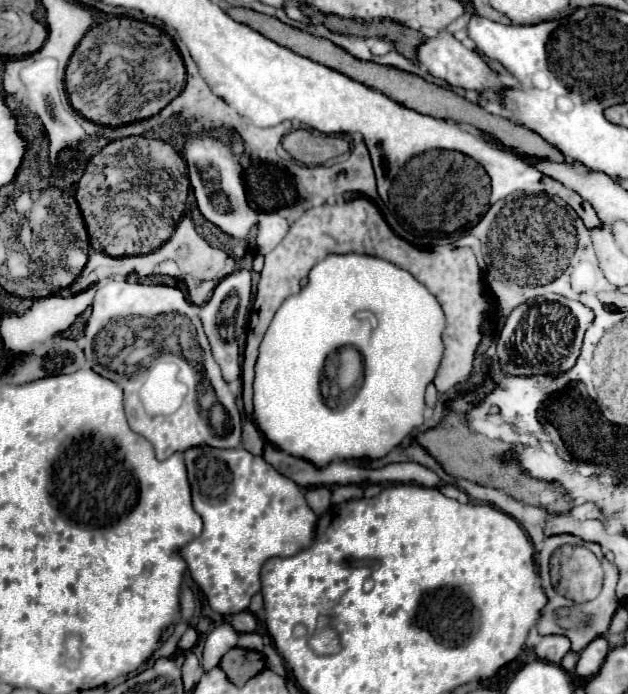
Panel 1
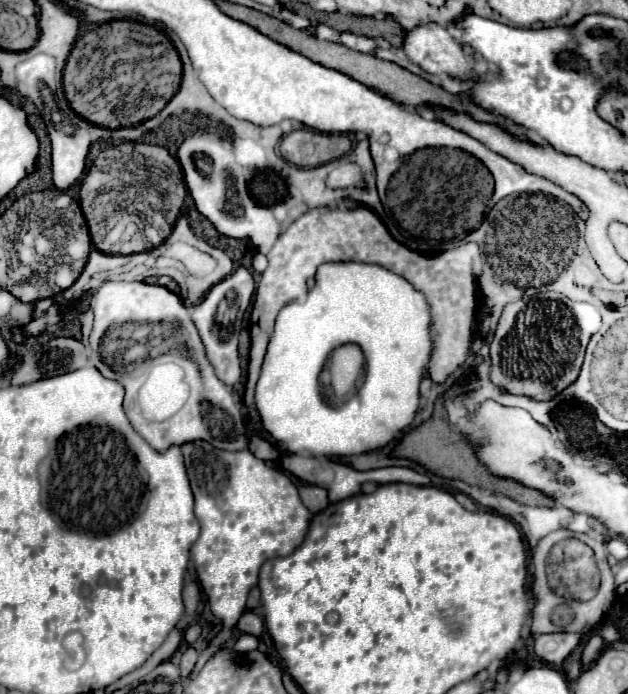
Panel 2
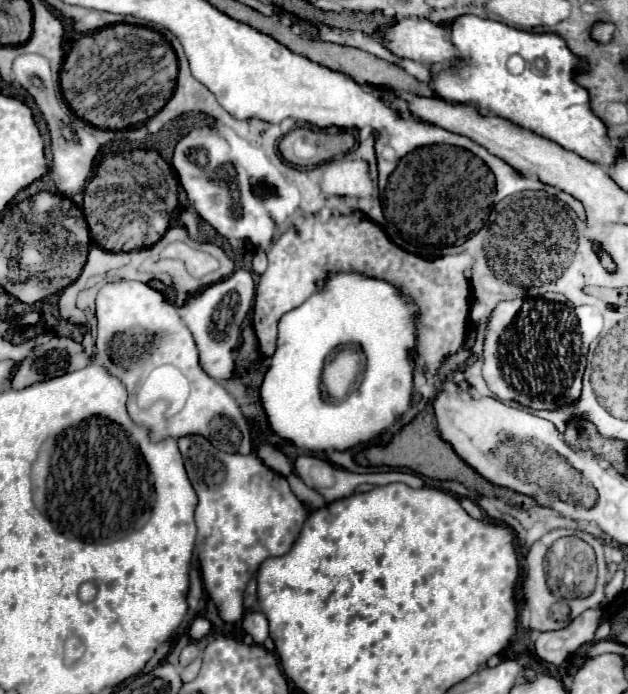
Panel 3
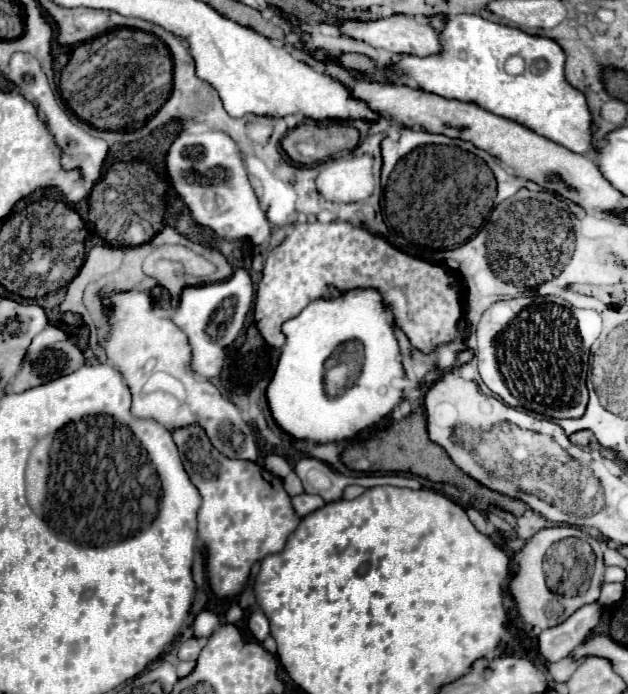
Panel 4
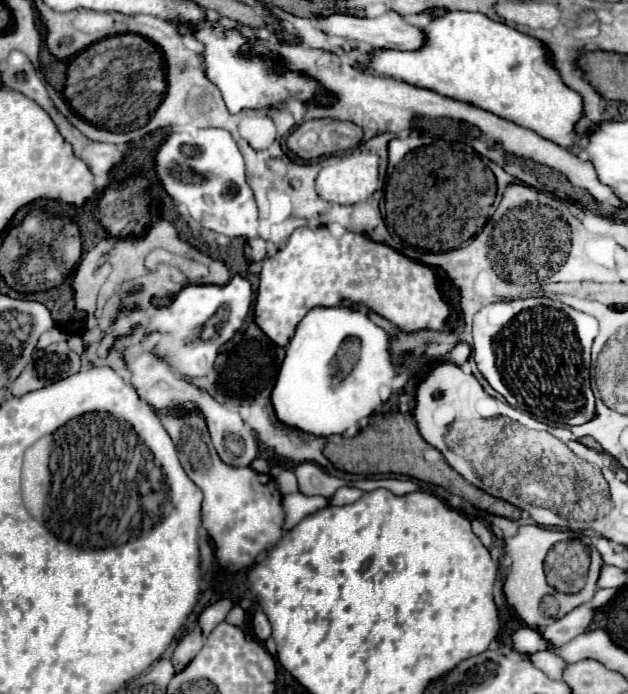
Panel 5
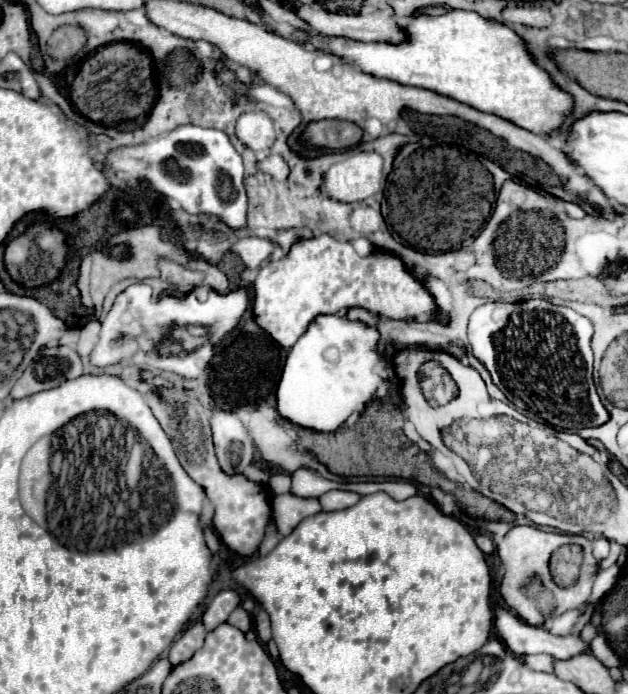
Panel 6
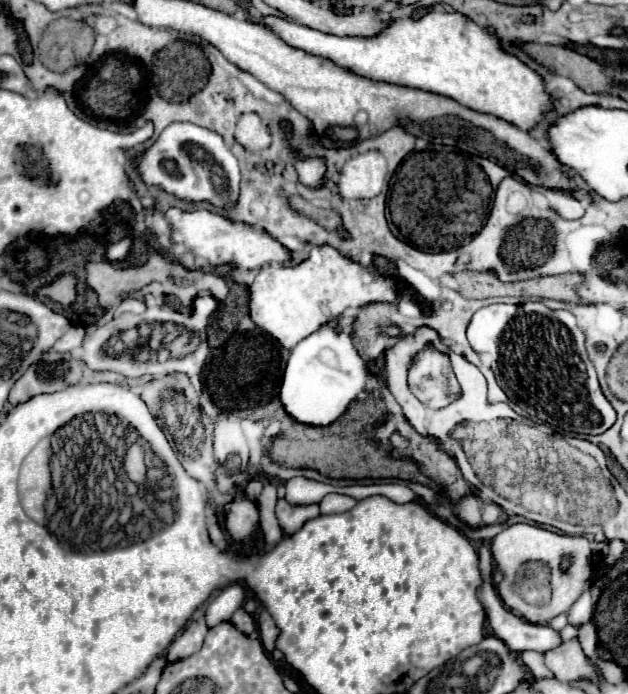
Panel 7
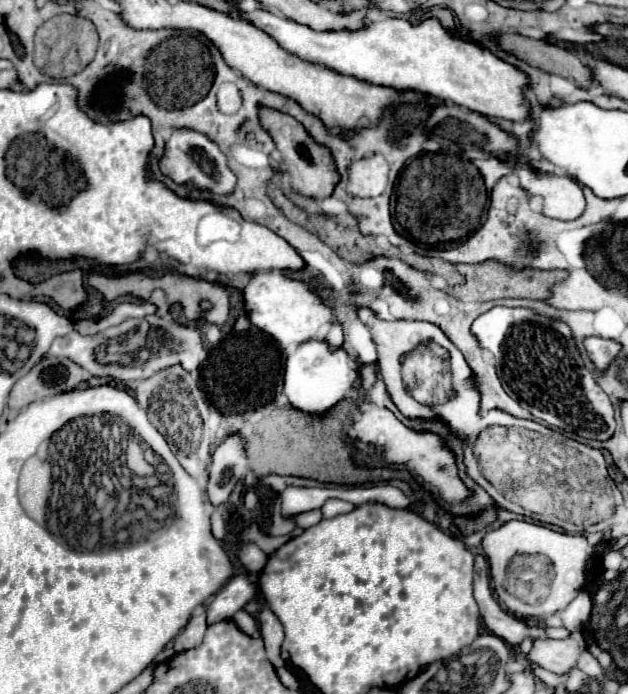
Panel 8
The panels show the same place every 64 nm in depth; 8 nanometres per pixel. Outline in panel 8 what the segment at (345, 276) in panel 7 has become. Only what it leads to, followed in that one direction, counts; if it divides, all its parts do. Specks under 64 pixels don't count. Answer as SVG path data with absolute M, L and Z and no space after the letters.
M280 270L258 272L242 290L244 296L244 310L248 320L260 328L262 332L270 334L284 350L296 348L302 342L308 342L318 334L318 330L330 322L332 312L322 304L318 294L310 290L304 282L286 278Z

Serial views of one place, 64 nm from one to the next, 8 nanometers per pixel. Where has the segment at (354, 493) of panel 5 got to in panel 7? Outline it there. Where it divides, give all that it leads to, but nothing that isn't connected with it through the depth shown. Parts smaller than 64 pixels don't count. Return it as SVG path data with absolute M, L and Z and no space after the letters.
M328 494L328 496L320 502L320 510L322 510L322 514L336 514L336 512L342 512L342 510L352 508L354 504L356 504L356 502L354 502L352 498Z

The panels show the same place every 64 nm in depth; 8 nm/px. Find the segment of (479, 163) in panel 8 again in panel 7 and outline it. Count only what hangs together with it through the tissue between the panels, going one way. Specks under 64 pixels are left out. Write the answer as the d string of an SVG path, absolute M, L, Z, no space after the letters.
M476 158L476 162L484 168L484 172L486 172L488 180L490 180L492 188L496 188L496 186L500 184L500 180L502 180L502 178L506 178L506 176L510 174L506 168L500 168L498 164L494 164L494 162L492 162L492 160L488 160L488 158Z

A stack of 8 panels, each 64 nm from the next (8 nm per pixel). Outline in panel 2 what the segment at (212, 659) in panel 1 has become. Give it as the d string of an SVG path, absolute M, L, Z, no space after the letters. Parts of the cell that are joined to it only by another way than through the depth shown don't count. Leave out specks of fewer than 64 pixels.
M194 440L186 442L180 446L190 478L190 486L194 490L194 514L200 522L200 536L192 546L192 558L194 566L198 572L198 580L202 584L202 590L208 596L212 614L222 620L222 630L211 640L206 649L201 653L194 667L194 673L200 671L218 650L231 649L231 638L236 620L244 614L246 608L246 596L252 586L258 584L258 570L268 558L276 556L288 556L292 554L304 540L308 524L312 514L308 508L302 504L296 484L278 468L268 466L268 462L258 460L250 450L240 450L240 452L224 452L214 448L212 444L204 440Z

